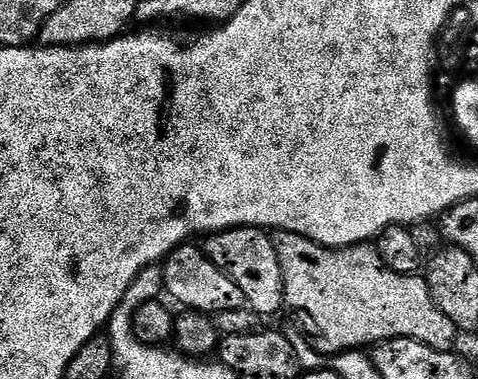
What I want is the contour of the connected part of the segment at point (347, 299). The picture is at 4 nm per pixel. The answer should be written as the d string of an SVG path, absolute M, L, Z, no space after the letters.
M290 231L276 232L273 244L283 272L286 304L313 319L322 337L338 352L369 349L388 339L414 339L440 351L453 351L456 348L458 329L438 309L428 282L420 274L400 275L392 271L379 257L376 246L356 243L354 247L324 247Z

